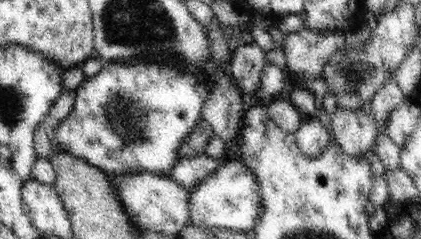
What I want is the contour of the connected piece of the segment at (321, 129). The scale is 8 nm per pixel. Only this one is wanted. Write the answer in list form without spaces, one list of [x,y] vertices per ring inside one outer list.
[[[318,117],[304,119],[294,138],[300,147],[300,152],[308,157],[317,157],[333,142],[333,132]]]

